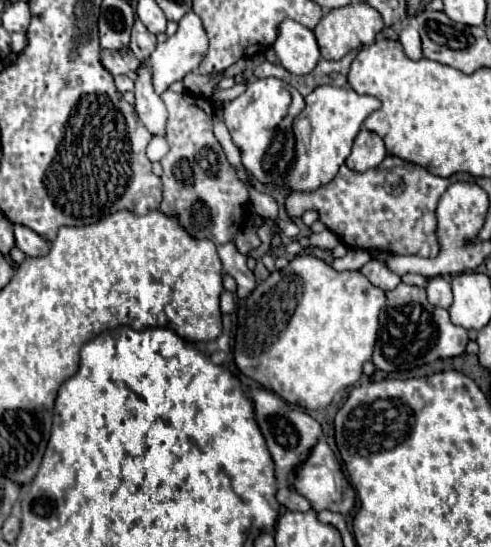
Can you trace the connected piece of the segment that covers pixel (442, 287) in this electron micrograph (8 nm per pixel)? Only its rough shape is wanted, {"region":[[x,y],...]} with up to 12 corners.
{"region":[[442,276],[428,280],[426,294],[434,306],[450,308],[452,290]]}

